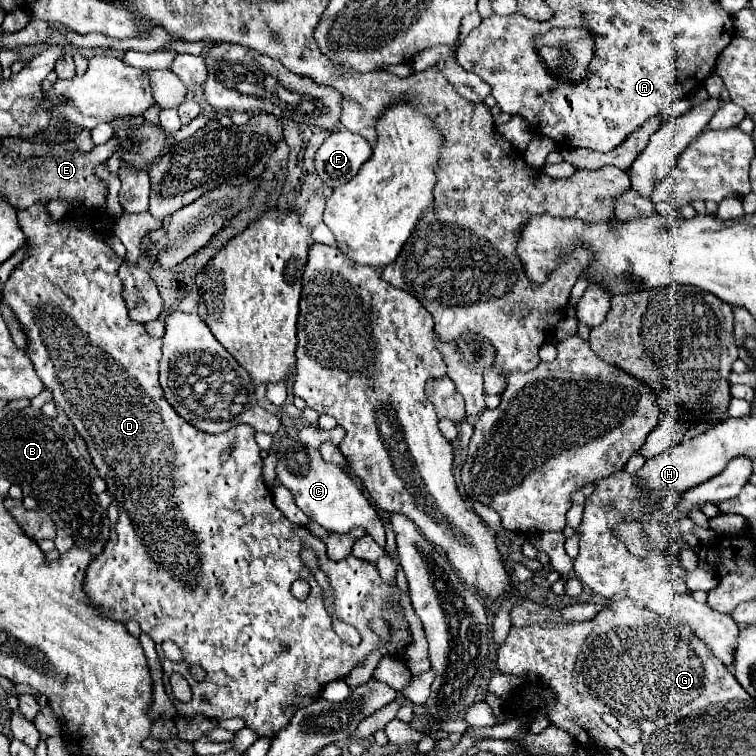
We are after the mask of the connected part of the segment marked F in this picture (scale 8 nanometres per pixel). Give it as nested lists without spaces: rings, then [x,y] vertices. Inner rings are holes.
[[[342,130],[342,132],[332,132],[324,144],[318,148],[316,152],[316,172],[320,176],[320,180],[330,186],[330,188],[338,188],[342,184],[346,184],[348,180],[352,180],[360,166],[372,156],[372,146],[358,134],[352,134],[348,130]]]

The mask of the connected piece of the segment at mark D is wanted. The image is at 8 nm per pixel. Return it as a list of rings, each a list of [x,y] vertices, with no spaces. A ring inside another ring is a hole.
[[[44,200],[30,208],[20,208],[18,220],[26,236],[28,254],[12,270],[2,292],[2,302],[12,308],[28,338],[26,352],[36,374],[44,386],[54,392],[54,402],[62,406],[86,440],[98,476],[106,480],[108,494],[112,496],[108,506],[112,534],[104,552],[88,566],[84,588],[104,616],[120,622],[136,618],[142,632],[154,640],[164,670],[164,688],[178,708],[178,714],[204,714],[206,718],[216,720],[240,716],[254,732],[274,738],[286,728],[296,706],[304,708],[318,700],[328,682],[348,676],[348,672],[362,664],[374,648],[388,644],[388,640],[380,640],[370,630],[368,620],[382,616],[386,598],[390,598],[400,612],[398,588],[388,586],[374,564],[352,554],[332,562],[320,538],[312,536],[308,528],[292,524],[272,504],[272,492],[262,482],[260,448],[254,440],[254,430],[248,424],[234,426],[224,434],[206,434],[176,416],[176,410],[164,400],[158,382],[162,340],[148,336],[144,326],[128,316],[122,298],[122,282],[118,278],[118,268],[124,260],[114,254],[102,236],[108,232],[106,216],[106,208],[96,208],[84,210],[84,216],[76,214],[54,220],[46,210]],[[226,448],[232,448],[232,452],[222,460],[220,454]],[[302,546],[308,546],[318,554],[320,570],[328,576],[332,588],[334,614],[326,610],[322,588],[300,560]],[[296,578],[306,580],[312,588],[302,602],[290,592]],[[334,616],[356,626],[362,634],[360,646],[352,648],[338,638],[332,630]],[[164,640],[178,644],[184,662],[170,662],[164,656],[160,648]],[[190,664],[206,670],[204,682],[196,682],[190,676]],[[174,672],[188,680],[192,688],[190,702],[180,702],[172,696],[170,676]]]

